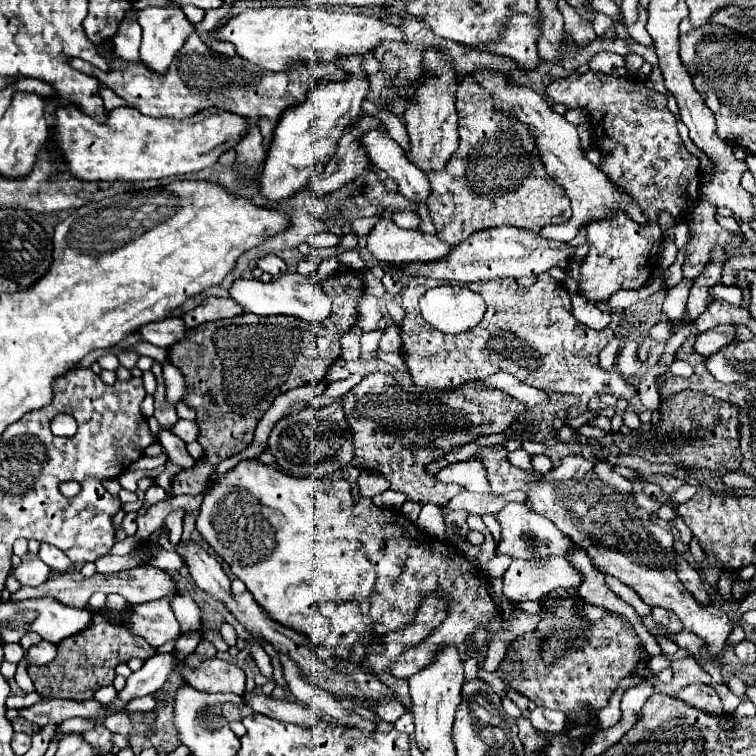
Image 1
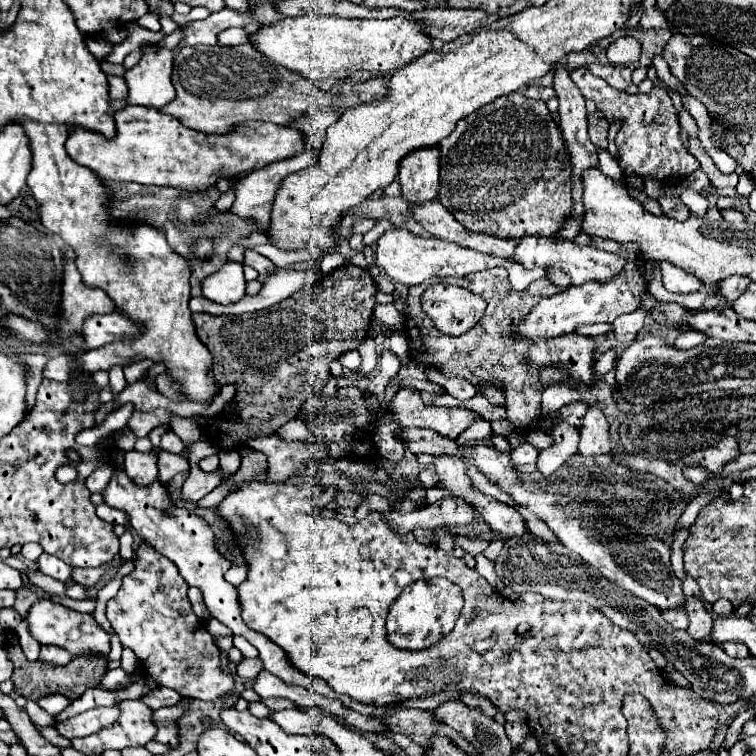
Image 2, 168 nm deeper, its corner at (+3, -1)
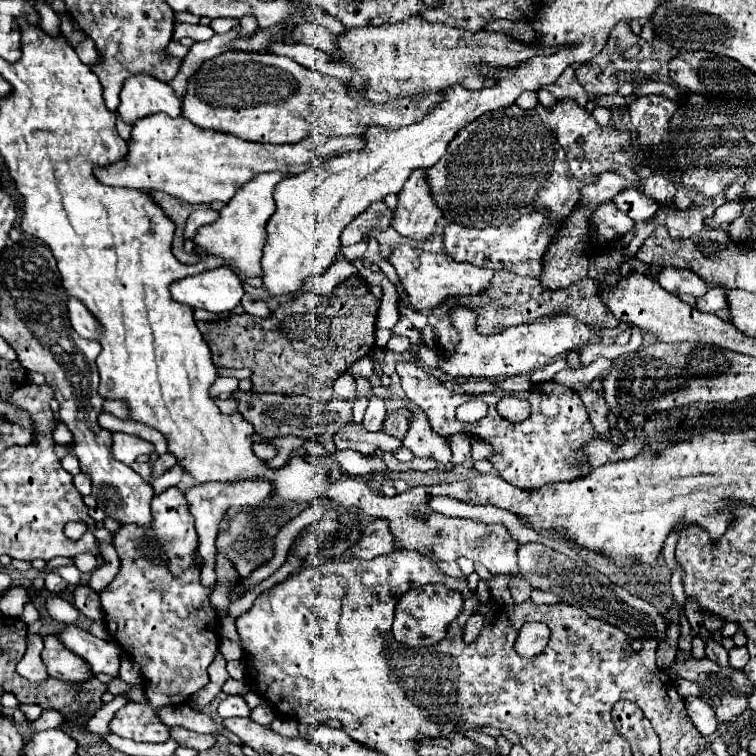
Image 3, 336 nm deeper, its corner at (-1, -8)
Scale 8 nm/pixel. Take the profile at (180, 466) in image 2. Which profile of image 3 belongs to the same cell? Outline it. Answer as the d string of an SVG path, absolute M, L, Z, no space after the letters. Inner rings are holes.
M168 487L156 495L152 499L152 517L152 529L124 525L114 535L122 571L100 593L108 633L136 659L148 683L144 685L148 703L124 705L110 721L112 733L138 743L162 743L170 739L168 727L156 717L156 707L184 703L202 689L208 683L206 669L218 649L218 619L208 601L212 589L200 585L200 571L192 565L198 537L183 491Z

